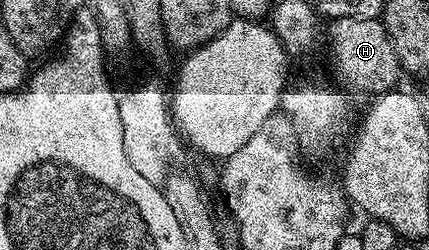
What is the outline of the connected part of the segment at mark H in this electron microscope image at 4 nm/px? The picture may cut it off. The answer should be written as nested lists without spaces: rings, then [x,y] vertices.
[[[338,16],[330,24],[333,25],[330,28],[328,25],[327,40],[329,36],[329,44],[333,47],[333,68],[343,83],[350,84],[357,92],[368,94],[380,94],[398,87],[397,79],[403,76],[403,69],[380,19]]]

